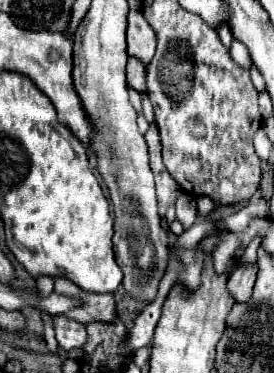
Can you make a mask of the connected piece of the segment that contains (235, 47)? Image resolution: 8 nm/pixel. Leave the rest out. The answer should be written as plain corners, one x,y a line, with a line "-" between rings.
234,39
234,41
232,41
232,47
230,47
230,55
232,55
232,59
234,59
242,69
250,69
250,67
252,67
252,59
250,59
244,43
240,43
240,41

